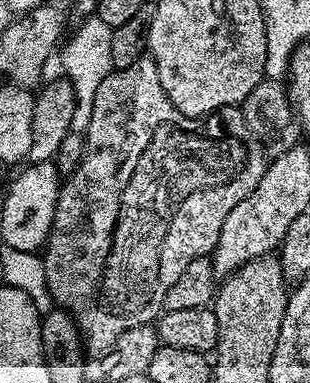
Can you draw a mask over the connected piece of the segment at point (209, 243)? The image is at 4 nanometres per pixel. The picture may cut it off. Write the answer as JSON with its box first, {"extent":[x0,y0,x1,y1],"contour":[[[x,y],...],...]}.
{"extent":[43,53,267,353],"contour":[[[146,53],[139,57],[139,61],[135,61],[135,65],[127,65],[127,69],[110,71],[99,89],[95,89],[95,105],[91,105],[91,117],[83,129],[83,150],[76,163],[73,176],[69,180],[66,178],[61,184],[55,221],[49,234],[49,242],[43,248],[47,289],[52,302],[60,310],[67,311],[75,321],[86,352],[104,353],[113,348],[115,341],[123,337],[127,329],[152,324],[162,314],[167,289],[175,285],[183,269],[187,269],[191,261],[212,256],[219,241],[219,229],[223,229],[223,221],[227,221],[227,213],[231,213],[231,209],[235,209],[235,205],[239,205],[239,201],[243,201],[243,197],[247,197],[247,193],[251,193],[251,189],[259,185],[267,166],[267,156],[259,140],[250,133],[240,106],[224,107],[204,118],[179,113],[179,109],[171,105],[163,85],[159,85],[159,69],[155,69],[155,61]]]}

